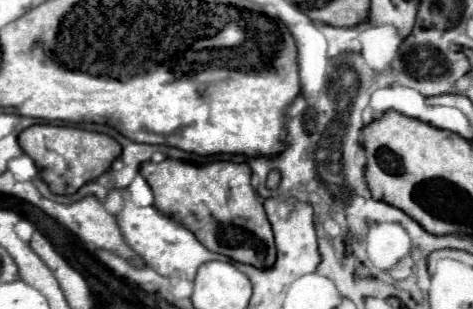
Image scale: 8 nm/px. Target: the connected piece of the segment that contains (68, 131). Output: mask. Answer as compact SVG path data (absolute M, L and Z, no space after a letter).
M31 125L19 133L19 145L35 161L41 179L57 195L75 193L83 183L105 173L121 153L121 145L113 137L65 125Z

